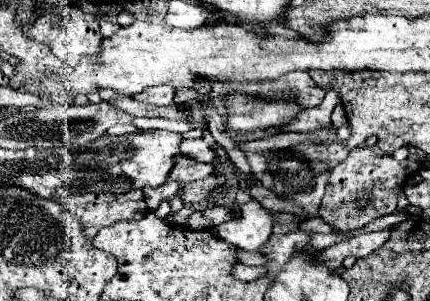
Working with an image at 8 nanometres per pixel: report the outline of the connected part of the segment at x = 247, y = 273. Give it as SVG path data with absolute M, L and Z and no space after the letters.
M238 262L233 266L231 274L243 282L250 282L263 277L266 274L266 268L264 266L246 266L242 262Z

